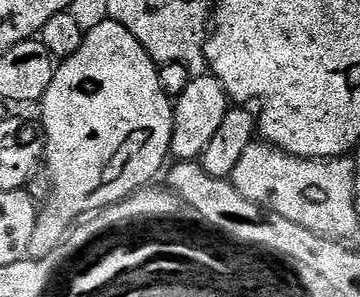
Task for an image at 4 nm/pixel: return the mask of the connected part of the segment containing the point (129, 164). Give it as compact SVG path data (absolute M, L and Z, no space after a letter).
M109 17L103 20L83 34L80 49L76 49L72 57L55 66L52 85L48 85L48 93L44 93L40 104L44 168L50 174L51 193L38 213L38 235L50 235L46 237L58 241L65 240L71 228L83 217L153 184L157 180L154 178L163 174L166 159L171 158L174 105L171 96L166 95L160 85L159 64L146 52L144 45L124 29L124 25Z

